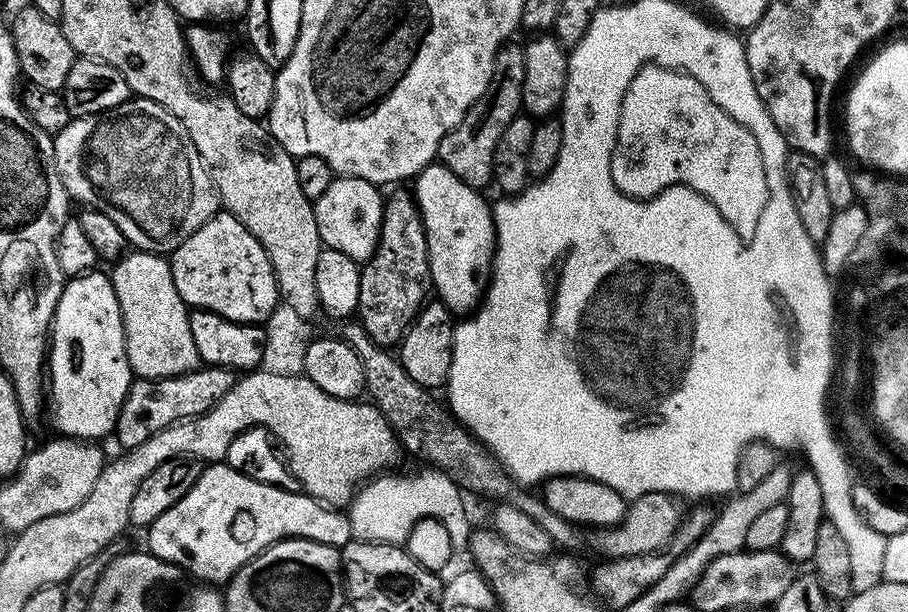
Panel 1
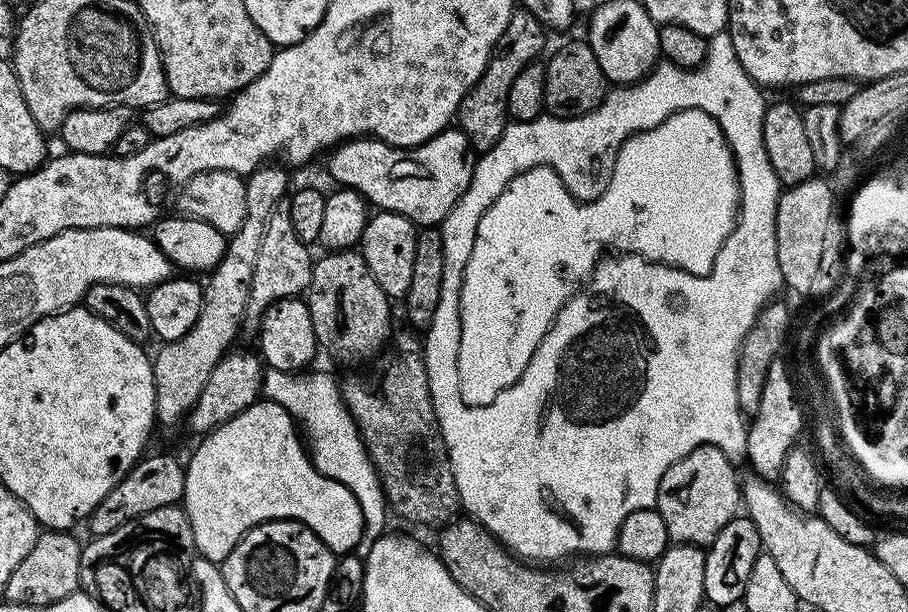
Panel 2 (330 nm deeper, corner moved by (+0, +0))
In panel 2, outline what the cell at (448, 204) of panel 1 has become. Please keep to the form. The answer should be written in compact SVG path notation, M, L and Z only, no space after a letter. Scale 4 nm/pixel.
M452 126L440 132L417 148L395 148L375 138L353 138L345 140L331 149L328 172L341 188L353 188L368 201L373 209L382 212L397 212L417 226L439 226L454 210L454 202L462 198L466 186L472 181L472 171L478 162L477 153L466 134L459 127Z

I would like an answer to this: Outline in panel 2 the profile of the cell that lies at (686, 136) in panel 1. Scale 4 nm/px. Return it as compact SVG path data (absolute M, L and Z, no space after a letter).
M697 108L682 110L674 113L666 122L654 126L645 132L634 134L614 154L612 162L612 177L606 186L606 190L597 200L575 200L573 196L559 194L558 177L552 168L538 167L526 170L518 174L504 187L502 194L494 198L494 202L486 210L486 214L480 216L478 222L478 234L474 238L474 250L470 253L470 262L466 262L464 281L460 291L460 345L458 346L458 390L462 394L462 402L466 402L472 408L481 408L487 404L493 404L526 370L530 358L534 358L534 350L546 338L554 318L566 306L566 302L580 291L582 285L591 277L596 264L609 250L615 250L620 254L641 256L649 262L669 264L672 268L680 268L683 272L689 272L695 276L708 276L716 261L716 255L726 242L726 238L736 226L736 218L740 210L740 175L736 173L736 157L732 154L732 147L724 137L724 131L718 126L718 122L710 114L706 114Z

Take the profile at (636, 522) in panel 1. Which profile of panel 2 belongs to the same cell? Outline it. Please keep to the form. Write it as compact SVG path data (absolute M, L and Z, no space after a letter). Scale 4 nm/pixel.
M703 444L662 474L655 510L662 514L672 544L712 544L714 538L722 534L722 526L741 511L742 480L736 477L736 468L732 464L735 464L733 457L723 450L713 444Z

